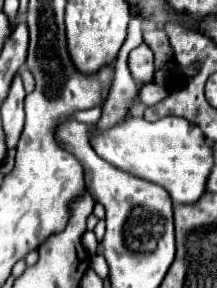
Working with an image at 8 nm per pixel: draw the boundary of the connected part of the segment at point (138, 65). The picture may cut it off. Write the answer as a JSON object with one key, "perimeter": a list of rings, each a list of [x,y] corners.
{"perimeter":[[[144,43],[130,53],[128,67],[130,67],[132,77],[138,83],[152,83],[154,81],[154,59],[152,59],[152,51]]]}

